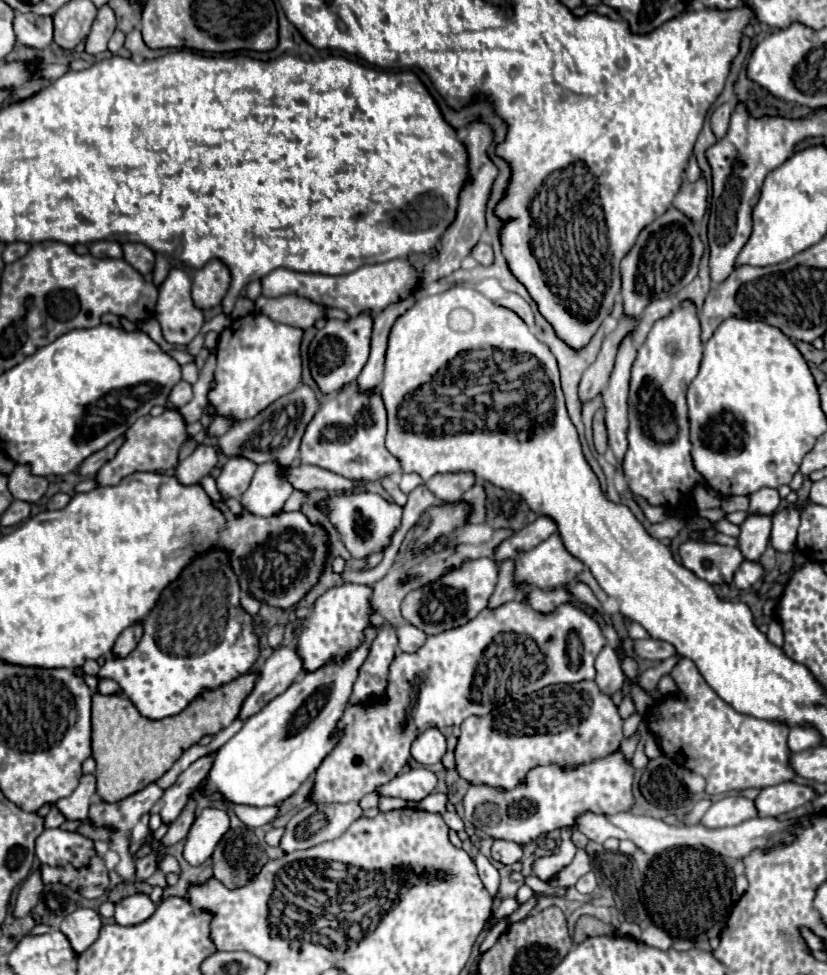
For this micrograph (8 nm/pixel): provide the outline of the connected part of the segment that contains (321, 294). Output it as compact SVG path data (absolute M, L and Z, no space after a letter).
M390 260L382 264L366 264L344 276L328 276L328 274L312 274L312 272L296 272L288 268L276 268L274 272L262 278L262 294L264 296L282 296L282 294L300 294L318 304L334 306L348 316L358 316L368 310L372 314L380 312L388 304L408 296L416 288L416 272L408 260Z

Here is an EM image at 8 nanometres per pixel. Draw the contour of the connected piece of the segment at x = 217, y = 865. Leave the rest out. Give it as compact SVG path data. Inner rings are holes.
M232 828L222 836L212 854L212 876L226 888L236 890L246 886L268 860L262 842L252 830Z

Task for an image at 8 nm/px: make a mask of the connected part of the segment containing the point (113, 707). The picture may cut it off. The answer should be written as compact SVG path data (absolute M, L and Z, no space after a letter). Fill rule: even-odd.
M248 672L232 682L218 688L204 690L196 696L180 714L168 716L164 720L144 718L130 698L122 694L112 696L92 696L92 756L96 760L96 780L98 796L106 802L118 802L150 782L164 776L172 764L180 758L184 750L206 734L214 736L222 728L228 728L234 718L238 718L244 700L250 696L258 680L258 674Z

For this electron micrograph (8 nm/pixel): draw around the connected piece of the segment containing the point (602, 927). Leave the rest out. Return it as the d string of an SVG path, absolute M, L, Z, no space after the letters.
M580 916L578 922L576 922L576 930L574 930L574 936L572 940L576 944L580 944L582 940L590 938L590 936L612 936L614 934L614 928L594 916Z

